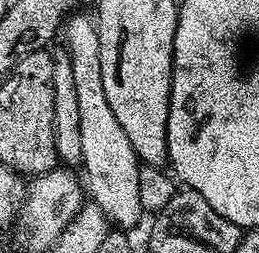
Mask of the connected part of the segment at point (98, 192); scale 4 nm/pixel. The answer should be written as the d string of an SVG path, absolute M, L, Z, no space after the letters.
M68 16L65 21L67 42L65 48L73 63L73 83L77 83L77 103L81 114L81 162L82 180L88 198L107 217L112 226L123 231L131 228L145 217L139 198L137 175L141 164L133 151L133 143L117 123L109 103L105 99L105 87L101 80L101 47L97 39L94 20L87 17Z

